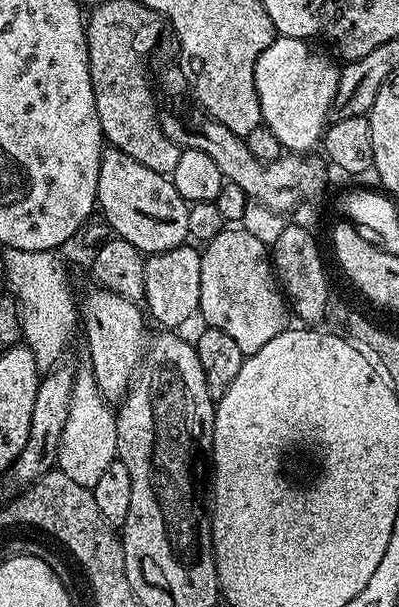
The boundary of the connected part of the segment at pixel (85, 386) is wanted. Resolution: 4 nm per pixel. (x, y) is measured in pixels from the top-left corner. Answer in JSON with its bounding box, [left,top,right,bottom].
[58,365,119,488]

